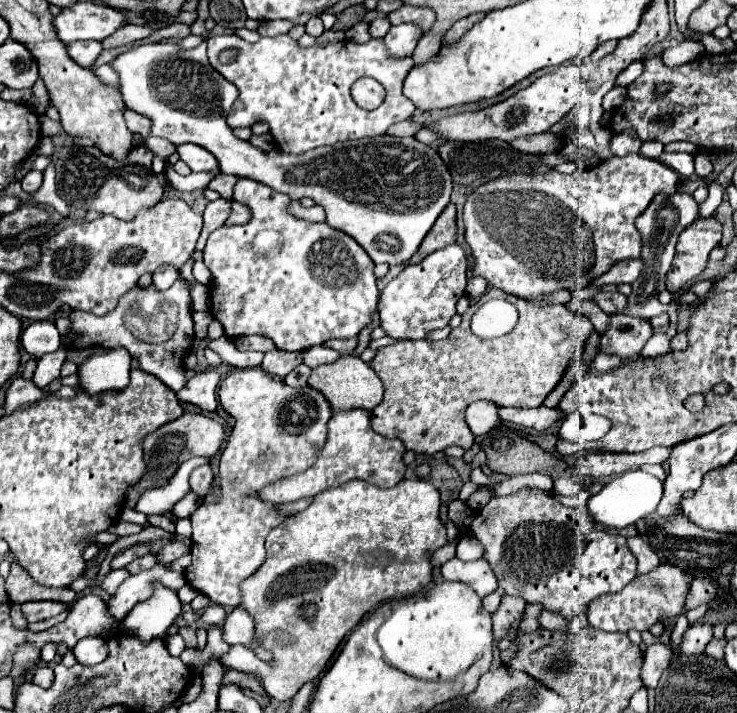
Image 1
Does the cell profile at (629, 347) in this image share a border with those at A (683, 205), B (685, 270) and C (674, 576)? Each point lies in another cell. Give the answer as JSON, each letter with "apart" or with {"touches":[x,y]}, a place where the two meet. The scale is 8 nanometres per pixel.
{"A":{"touches":[635,316]},"B":"apart","C":"apart"}

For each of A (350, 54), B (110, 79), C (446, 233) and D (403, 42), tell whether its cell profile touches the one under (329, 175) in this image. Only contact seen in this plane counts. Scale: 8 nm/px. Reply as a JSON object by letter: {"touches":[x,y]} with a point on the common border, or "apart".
{"A":{"touches":[327,145]},"B":{"touches":[117,74]},"C":{"touches":[427,232]},"D":"apart"}

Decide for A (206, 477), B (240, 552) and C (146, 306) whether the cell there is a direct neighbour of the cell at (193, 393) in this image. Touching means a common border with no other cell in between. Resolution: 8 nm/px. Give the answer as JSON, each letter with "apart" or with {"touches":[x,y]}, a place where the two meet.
{"A":"apart","B":{"touches":[218,389]},"C":{"touches":[181,387]}}

